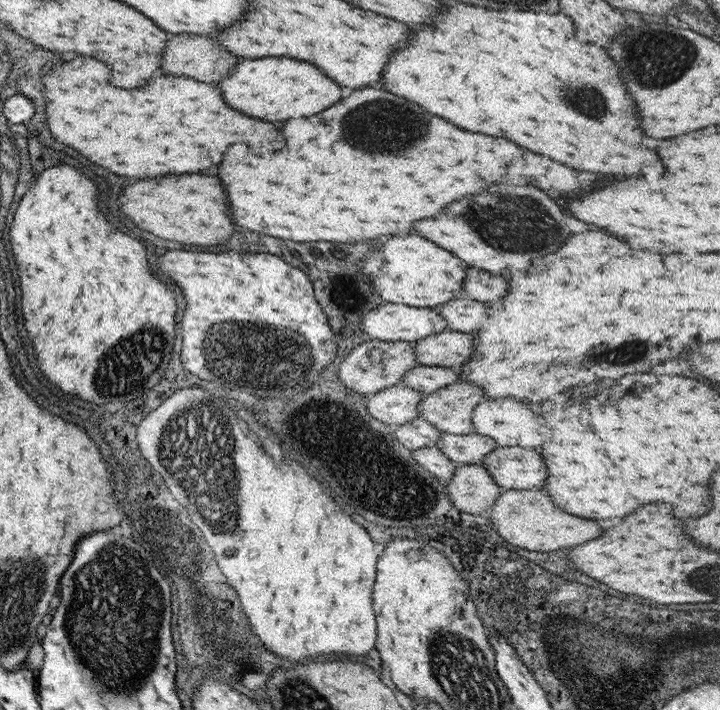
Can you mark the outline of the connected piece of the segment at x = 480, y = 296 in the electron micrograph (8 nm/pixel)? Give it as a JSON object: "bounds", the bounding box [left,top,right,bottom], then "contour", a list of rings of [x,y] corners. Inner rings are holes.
{"bounds":[462,266,507,303],"contour":[[[473,266],[466,267],[462,287],[466,298],[482,303],[499,300],[507,294],[507,282],[504,278]]]}

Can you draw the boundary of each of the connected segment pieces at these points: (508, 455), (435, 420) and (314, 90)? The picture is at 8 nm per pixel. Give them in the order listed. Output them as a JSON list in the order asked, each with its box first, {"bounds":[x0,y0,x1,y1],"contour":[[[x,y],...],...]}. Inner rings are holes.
[{"bounds":[479,446,549,490],"contour":[[[496,446],[489,454],[486,454],[479,465],[483,465],[491,478],[498,484],[501,490],[532,490],[541,488],[549,476],[547,466],[543,464],[541,456],[533,449],[521,448],[520,446]]]},{"bounds":[418,380,485,434],"contour":[[[457,380],[445,388],[423,395],[418,406],[418,416],[429,421],[441,433],[469,434],[474,430],[471,422],[473,409],[485,398],[478,386],[472,385],[467,380]]]},{"bounds":[217,58,341,134],"contour":[[[257,58],[241,62],[225,80],[217,84],[217,90],[221,90],[223,100],[235,110],[267,121],[279,131],[279,123],[282,123],[282,134],[287,122],[295,118],[309,118],[311,114],[333,106],[341,98],[341,88],[331,78],[325,78],[315,66],[291,58]]]}]

